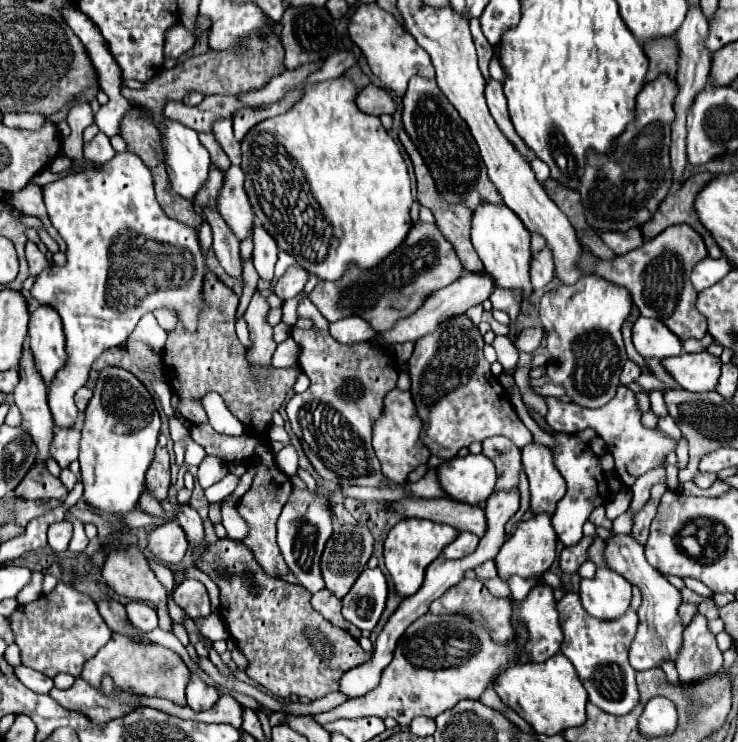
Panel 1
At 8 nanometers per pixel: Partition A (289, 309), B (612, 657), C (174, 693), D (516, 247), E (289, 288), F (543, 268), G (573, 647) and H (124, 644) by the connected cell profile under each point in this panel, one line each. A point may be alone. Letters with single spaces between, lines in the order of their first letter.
A
B G
C H
D
E
F

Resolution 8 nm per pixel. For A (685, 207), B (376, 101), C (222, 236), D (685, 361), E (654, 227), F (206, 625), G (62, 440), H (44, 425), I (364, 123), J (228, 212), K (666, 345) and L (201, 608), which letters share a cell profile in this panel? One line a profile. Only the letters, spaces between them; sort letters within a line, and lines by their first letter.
A E
B
C
D
F
G
H
I
J
K
L

